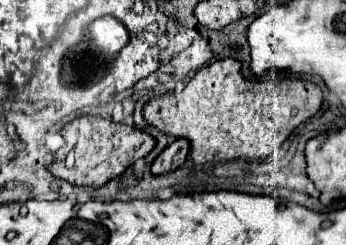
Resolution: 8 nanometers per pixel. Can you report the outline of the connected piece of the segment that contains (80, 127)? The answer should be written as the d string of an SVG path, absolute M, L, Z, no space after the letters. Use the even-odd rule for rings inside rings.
M94 115L76 117L74 121L70 121L62 129L62 137L64 137L66 145L54 153L54 161L48 169L54 177L66 179L68 183L80 185L80 187L100 187L100 185L104 185L112 177L124 173L126 167L132 165L136 159L146 157L156 145L154 137L150 137L146 131L140 131L136 127L128 127L124 123L114 123L112 119L94 117ZM70 151L76 153L76 163L74 163L72 169L68 169L64 165L64 159Z

